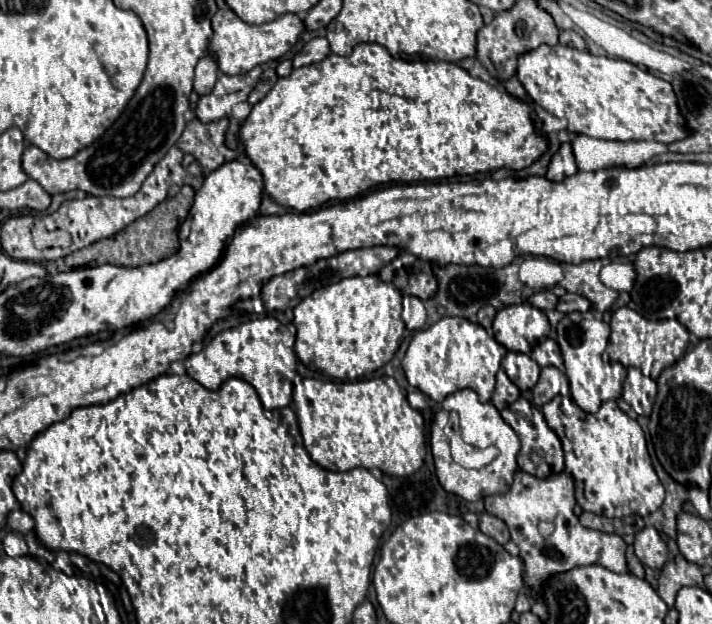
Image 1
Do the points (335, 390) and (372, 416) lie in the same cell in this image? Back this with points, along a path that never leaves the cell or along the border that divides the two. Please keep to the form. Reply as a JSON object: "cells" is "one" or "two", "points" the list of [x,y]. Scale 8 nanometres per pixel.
{"cells":"one","points":[[347,410]]}

